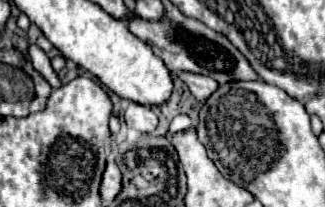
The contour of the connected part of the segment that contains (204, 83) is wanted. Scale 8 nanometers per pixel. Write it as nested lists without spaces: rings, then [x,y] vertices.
[[[182,71],[182,73],[178,73],[178,79],[182,79],[188,85],[190,93],[198,101],[208,99],[218,89],[218,83],[214,79],[210,79],[208,75],[198,75],[198,73],[186,73],[186,71]]]

